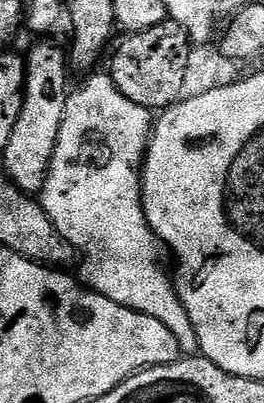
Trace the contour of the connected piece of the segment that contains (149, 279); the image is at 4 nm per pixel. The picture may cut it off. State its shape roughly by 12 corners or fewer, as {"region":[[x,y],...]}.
{"region":[[68,96],[41,190],[82,284],[198,354],[143,210],[152,110]]}

